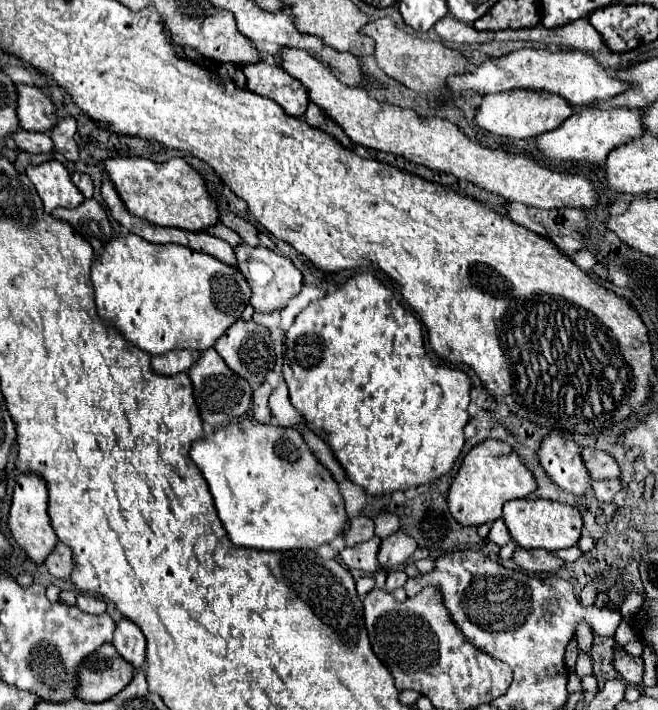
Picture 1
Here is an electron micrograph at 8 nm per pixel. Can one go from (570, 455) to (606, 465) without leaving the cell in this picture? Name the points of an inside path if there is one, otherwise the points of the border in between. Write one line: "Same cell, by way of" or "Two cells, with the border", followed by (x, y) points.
Two cells, with the border (581, 450), (581, 455), (584, 459), (584, 464), (588, 467), (588, 472), (590, 472), (590, 476), (592, 477), (593, 481)

